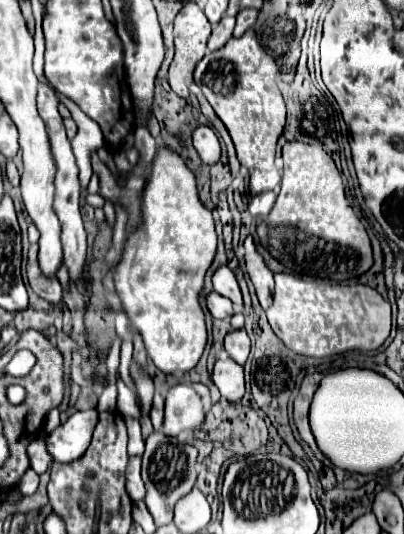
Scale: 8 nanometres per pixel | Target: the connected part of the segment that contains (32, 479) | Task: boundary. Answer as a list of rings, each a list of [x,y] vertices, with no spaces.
[[[28,470],[24,472],[24,476],[20,478],[18,486],[16,486],[22,494],[34,494],[36,488],[38,488],[38,474],[34,470]]]

